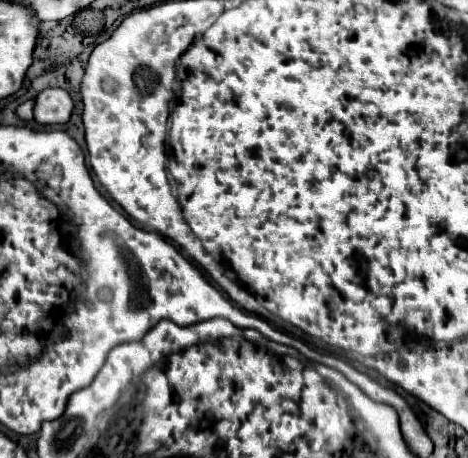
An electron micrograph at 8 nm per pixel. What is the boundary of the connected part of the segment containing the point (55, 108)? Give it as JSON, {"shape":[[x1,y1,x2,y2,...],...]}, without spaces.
{"shape":[[49,87,37,95,35,121,41,125,63,125,73,111,73,99,65,89]]}

